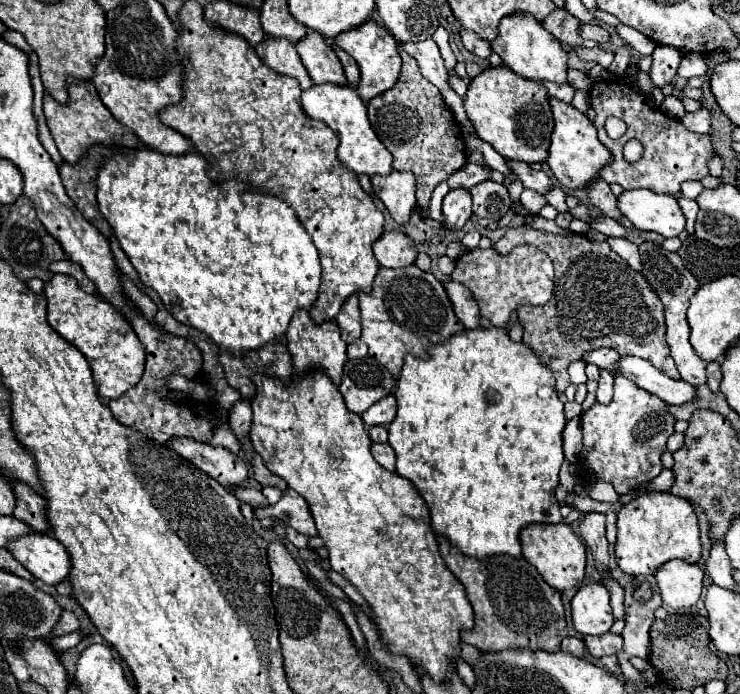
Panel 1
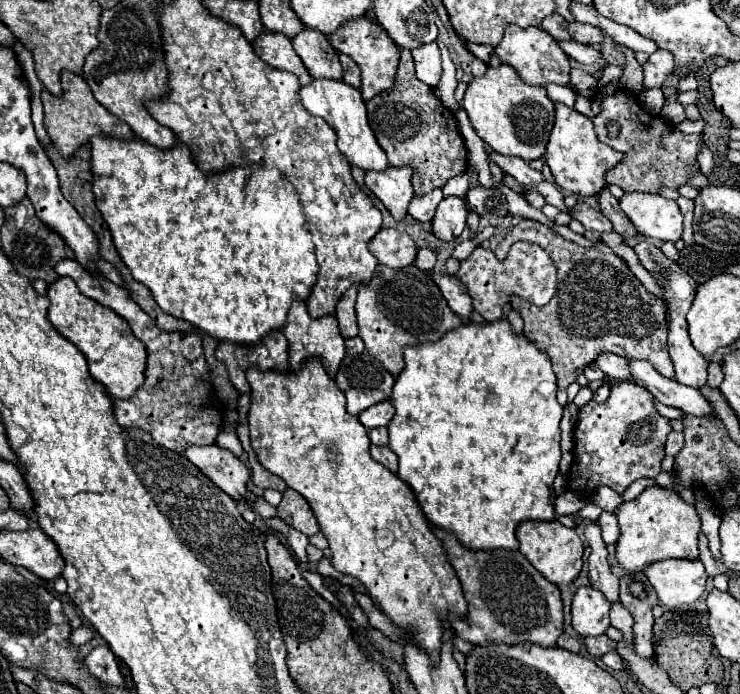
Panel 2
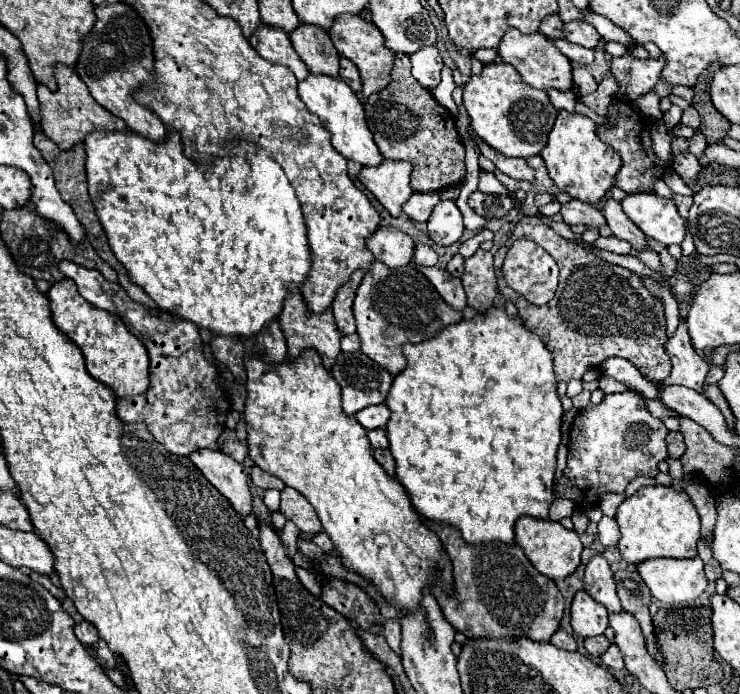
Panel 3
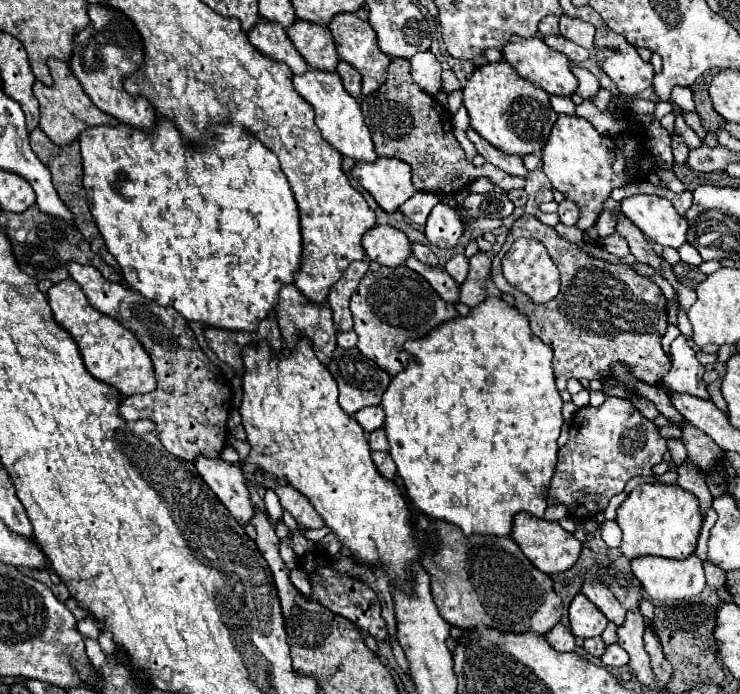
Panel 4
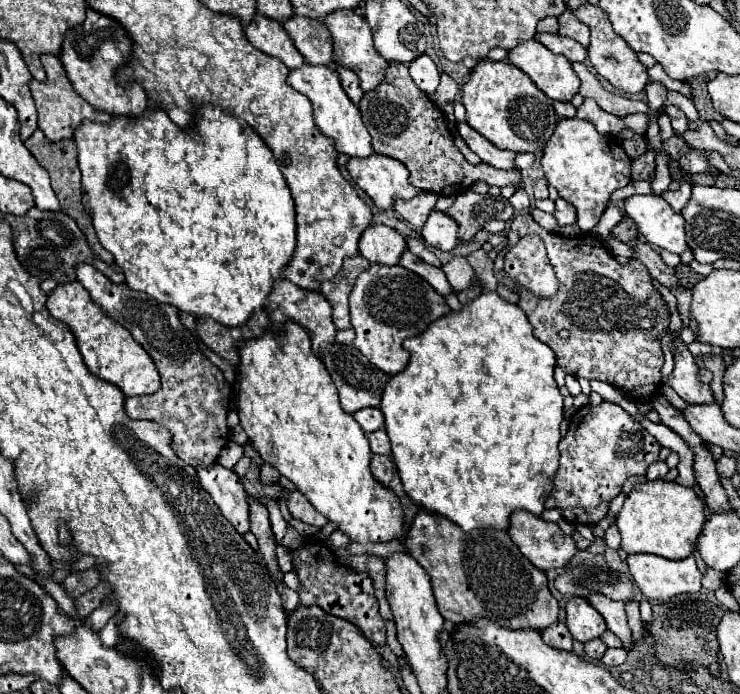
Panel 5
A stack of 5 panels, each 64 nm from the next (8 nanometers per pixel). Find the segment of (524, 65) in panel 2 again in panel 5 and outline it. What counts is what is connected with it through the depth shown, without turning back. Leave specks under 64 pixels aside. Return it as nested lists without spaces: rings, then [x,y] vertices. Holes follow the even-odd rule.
[[[526,40],[508,52],[508,62],[532,78],[532,82],[554,100],[572,100],[580,88],[578,76],[572,72],[566,56],[548,52],[538,40]]]

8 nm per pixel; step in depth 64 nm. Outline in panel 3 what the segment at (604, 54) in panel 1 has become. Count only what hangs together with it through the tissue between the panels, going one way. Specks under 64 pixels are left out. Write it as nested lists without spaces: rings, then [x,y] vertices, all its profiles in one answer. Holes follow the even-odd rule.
[[[552,40],[552,44],[564,54],[568,56],[572,62],[578,62],[578,64],[592,64],[594,62],[594,50],[590,48],[584,48],[584,46],[576,46],[568,40]]]

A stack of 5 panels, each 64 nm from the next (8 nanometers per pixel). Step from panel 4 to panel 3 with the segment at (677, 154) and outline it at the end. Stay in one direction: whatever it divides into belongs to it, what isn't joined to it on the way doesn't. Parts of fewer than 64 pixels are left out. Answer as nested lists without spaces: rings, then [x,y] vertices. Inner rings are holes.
[[[680,154],[678,158],[674,158],[674,162],[676,162],[676,174],[688,186],[694,186],[696,178],[698,178],[698,172],[702,170],[702,166],[698,164],[698,158],[694,154]]]

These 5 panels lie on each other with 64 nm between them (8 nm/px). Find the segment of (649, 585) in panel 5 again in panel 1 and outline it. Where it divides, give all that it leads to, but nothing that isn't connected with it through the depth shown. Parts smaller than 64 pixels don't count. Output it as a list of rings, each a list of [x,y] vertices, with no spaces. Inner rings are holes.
[[[670,560],[656,572],[656,580],[666,606],[688,608],[694,606],[702,594],[704,570],[698,564]]]

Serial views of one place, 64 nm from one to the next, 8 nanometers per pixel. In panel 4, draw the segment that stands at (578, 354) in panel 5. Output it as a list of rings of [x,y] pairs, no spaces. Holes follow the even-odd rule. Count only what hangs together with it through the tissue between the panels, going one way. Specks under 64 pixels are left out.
[[[522,214],[510,228],[506,244],[492,260],[492,280],[500,292],[512,294],[516,298],[514,306],[528,318],[532,332],[554,350],[556,376],[602,380],[610,376],[612,362],[624,362],[632,368],[636,378],[648,384],[660,384],[670,368],[670,358],[660,344],[668,326],[666,298],[662,290],[626,264],[608,264],[596,258],[584,262],[582,258],[584,250],[580,246],[560,238],[554,228],[542,224],[536,216]],[[518,238],[536,238],[542,242],[558,266],[562,284],[554,300],[546,304],[534,304],[526,298],[526,294],[512,288],[502,276],[502,256]]]

